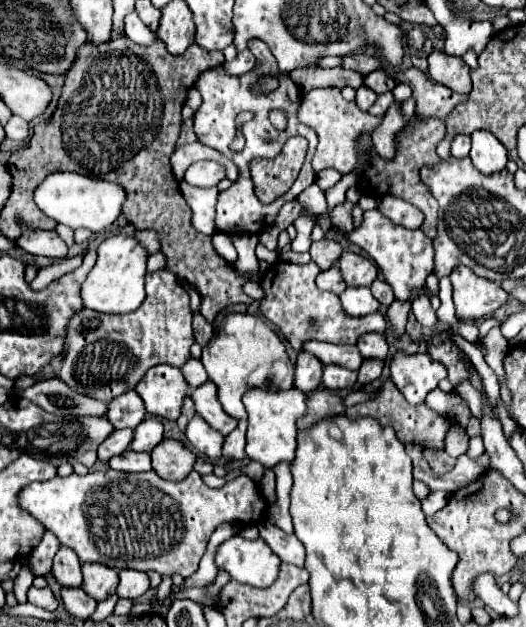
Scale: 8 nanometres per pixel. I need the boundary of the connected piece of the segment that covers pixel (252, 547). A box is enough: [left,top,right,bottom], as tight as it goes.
[215,535,281,587]

